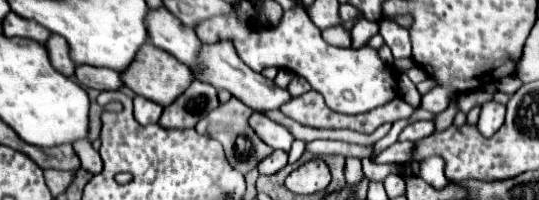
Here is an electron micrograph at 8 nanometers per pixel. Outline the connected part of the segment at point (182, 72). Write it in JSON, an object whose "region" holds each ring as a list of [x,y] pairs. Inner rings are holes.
{"region":[[[146,43],[144,49],[138,51],[138,55],[132,61],[132,65],[128,67],[128,71],[122,73],[122,81],[128,89],[132,89],[140,97],[160,103],[162,107],[172,105],[188,89],[188,85],[192,85],[194,79],[196,79],[194,73],[186,65],[180,65],[180,61],[176,61],[176,57],[172,57],[170,53],[164,53],[162,49],[156,49],[152,43]]]}

